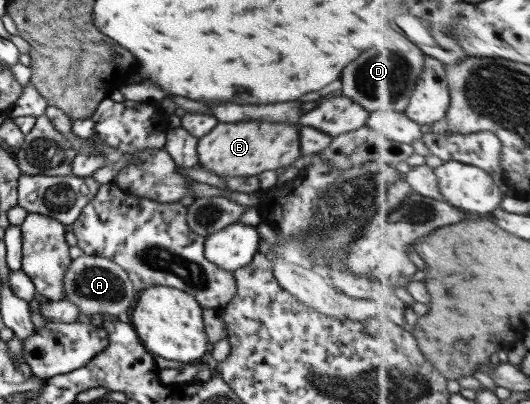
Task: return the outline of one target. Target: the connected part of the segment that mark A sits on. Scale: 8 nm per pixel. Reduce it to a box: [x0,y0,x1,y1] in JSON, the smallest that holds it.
[62,255,136,318]

